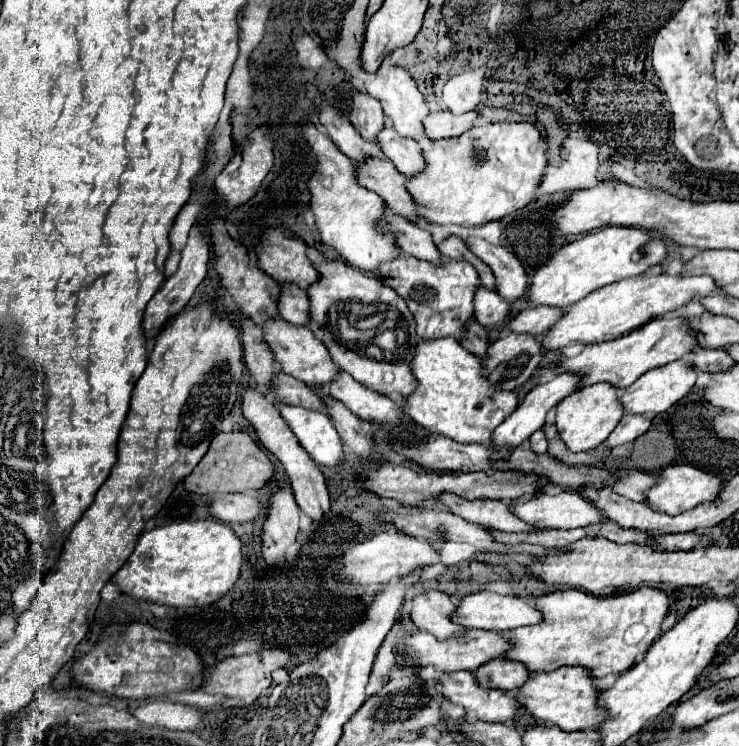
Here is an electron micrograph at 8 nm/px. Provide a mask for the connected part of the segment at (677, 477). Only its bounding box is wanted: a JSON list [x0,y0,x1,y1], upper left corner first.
[645,465,723,515]

